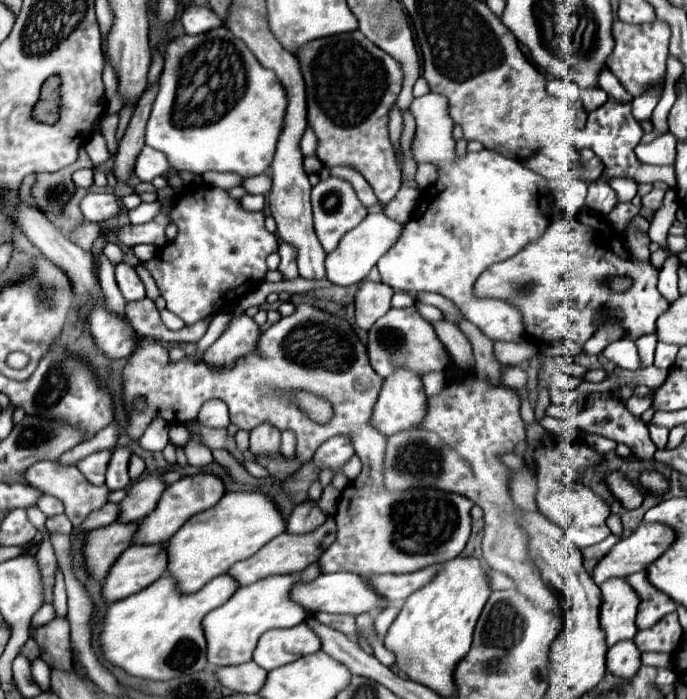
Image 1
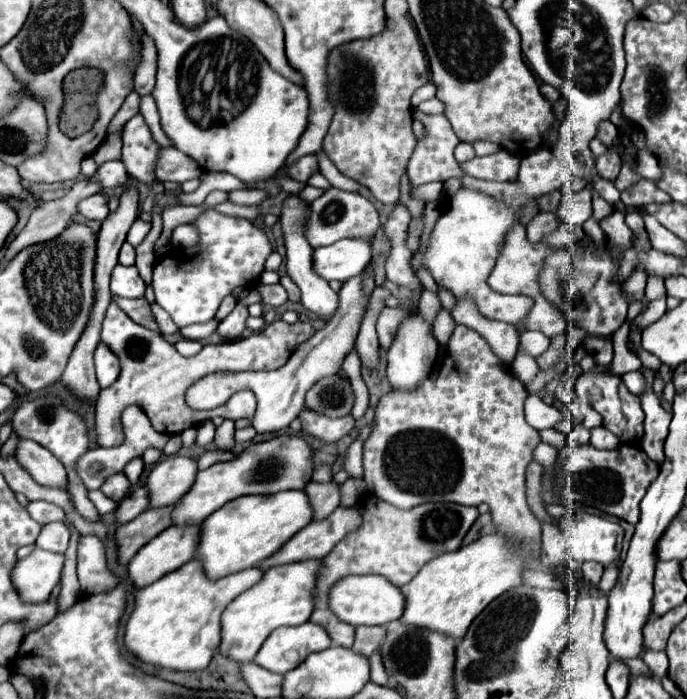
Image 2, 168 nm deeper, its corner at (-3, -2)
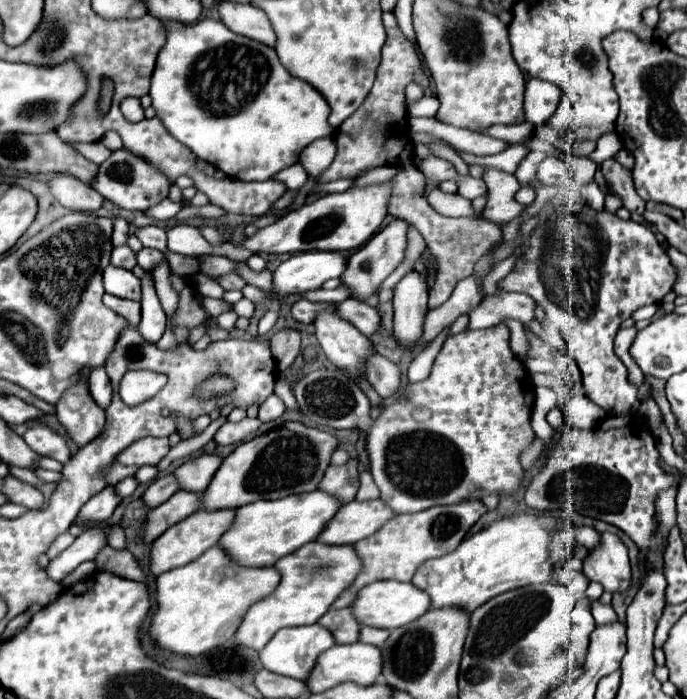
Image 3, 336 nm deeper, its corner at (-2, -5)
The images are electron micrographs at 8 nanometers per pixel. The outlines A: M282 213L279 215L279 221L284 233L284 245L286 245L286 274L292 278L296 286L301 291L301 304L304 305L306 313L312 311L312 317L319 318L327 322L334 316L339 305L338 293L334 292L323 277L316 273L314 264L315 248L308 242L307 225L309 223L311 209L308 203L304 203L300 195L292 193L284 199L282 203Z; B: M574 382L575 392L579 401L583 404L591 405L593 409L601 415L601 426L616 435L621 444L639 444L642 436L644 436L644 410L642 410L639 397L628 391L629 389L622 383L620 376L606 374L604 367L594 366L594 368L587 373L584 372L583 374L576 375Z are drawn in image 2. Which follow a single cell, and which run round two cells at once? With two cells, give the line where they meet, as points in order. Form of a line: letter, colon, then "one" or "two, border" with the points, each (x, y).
A: one
B: one

